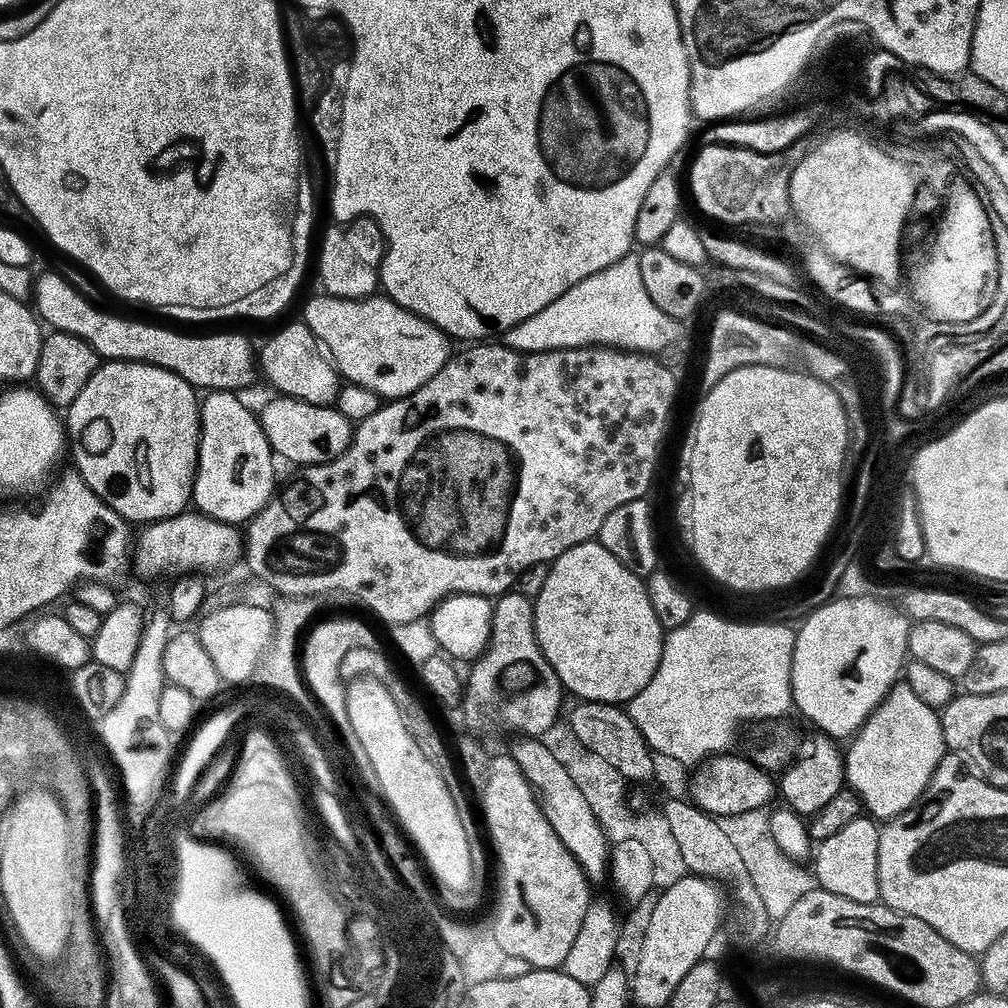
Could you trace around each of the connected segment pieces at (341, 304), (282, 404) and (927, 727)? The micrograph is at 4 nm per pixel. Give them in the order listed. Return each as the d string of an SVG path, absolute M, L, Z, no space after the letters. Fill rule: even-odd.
M373 294L358 300L319 295L312 296L305 302L302 320L326 349L327 355L336 365L336 371L347 383L365 387L385 401L397 400L418 390L422 382L430 382L430 378L434 378L434 374L438 374L438 370L442 370L442 366L447 362L450 340L444 335L444 331L435 328L418 314L398 306L393 300L389 300L387 295Z
M279 394L273 397L264 409L259 409L258 419L273 453L281 461L289 460L290 463L296 464L295 466L325 464L348 449L354 424L335 406L314 406L310 402Z
M897 682L882 703L867 713L866 719L856 733L858 734L853 738L852 745L844 752L844 779L847 787L849 789L852 787L860 795L865 813L905 812L907 808L916 804L916 799L924 793L938 762L946 755L940 712L922 702L908 683Z

